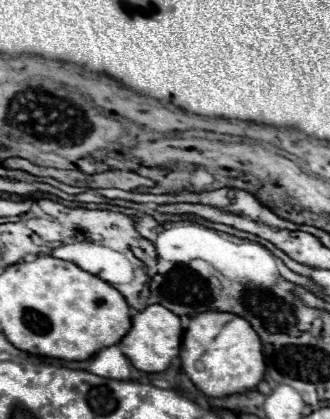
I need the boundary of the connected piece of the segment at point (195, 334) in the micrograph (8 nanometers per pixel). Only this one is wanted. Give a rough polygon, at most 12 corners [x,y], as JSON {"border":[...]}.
{"border":[[226,312],[190,318],[180,362],[208,398],[256,390],[262,342]]}

